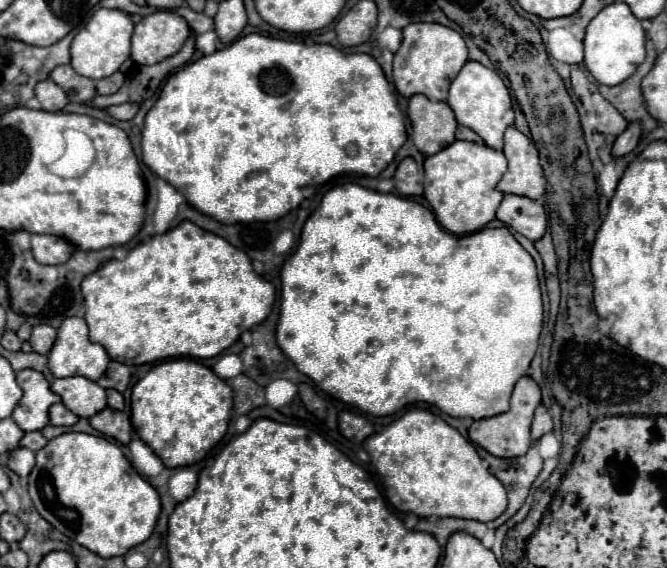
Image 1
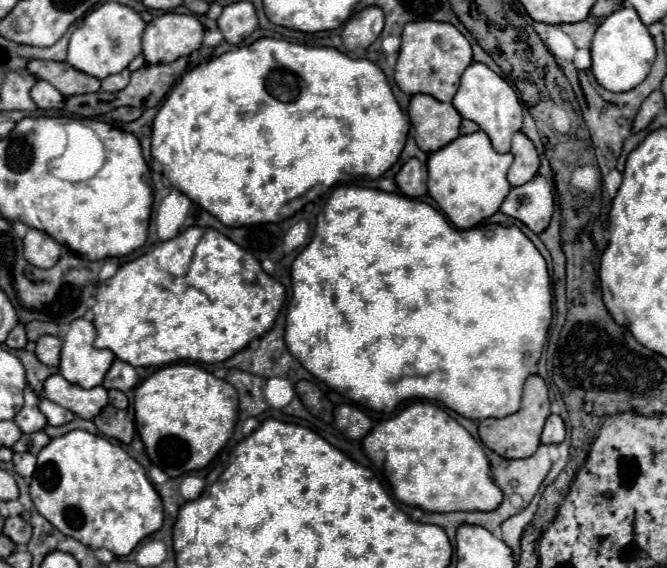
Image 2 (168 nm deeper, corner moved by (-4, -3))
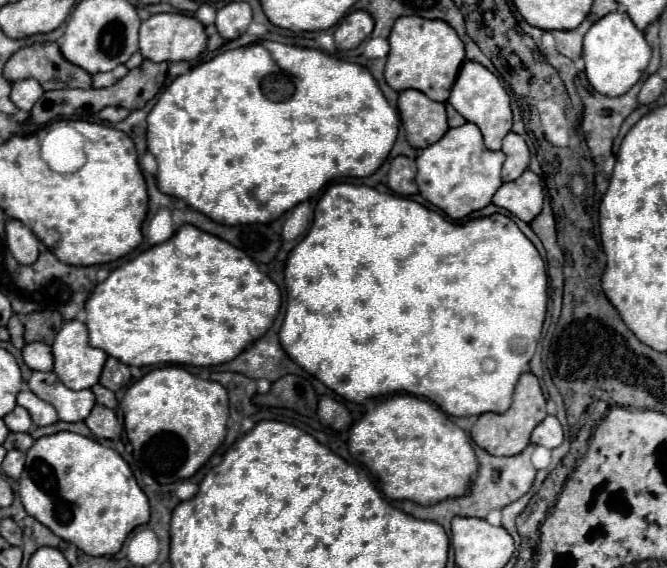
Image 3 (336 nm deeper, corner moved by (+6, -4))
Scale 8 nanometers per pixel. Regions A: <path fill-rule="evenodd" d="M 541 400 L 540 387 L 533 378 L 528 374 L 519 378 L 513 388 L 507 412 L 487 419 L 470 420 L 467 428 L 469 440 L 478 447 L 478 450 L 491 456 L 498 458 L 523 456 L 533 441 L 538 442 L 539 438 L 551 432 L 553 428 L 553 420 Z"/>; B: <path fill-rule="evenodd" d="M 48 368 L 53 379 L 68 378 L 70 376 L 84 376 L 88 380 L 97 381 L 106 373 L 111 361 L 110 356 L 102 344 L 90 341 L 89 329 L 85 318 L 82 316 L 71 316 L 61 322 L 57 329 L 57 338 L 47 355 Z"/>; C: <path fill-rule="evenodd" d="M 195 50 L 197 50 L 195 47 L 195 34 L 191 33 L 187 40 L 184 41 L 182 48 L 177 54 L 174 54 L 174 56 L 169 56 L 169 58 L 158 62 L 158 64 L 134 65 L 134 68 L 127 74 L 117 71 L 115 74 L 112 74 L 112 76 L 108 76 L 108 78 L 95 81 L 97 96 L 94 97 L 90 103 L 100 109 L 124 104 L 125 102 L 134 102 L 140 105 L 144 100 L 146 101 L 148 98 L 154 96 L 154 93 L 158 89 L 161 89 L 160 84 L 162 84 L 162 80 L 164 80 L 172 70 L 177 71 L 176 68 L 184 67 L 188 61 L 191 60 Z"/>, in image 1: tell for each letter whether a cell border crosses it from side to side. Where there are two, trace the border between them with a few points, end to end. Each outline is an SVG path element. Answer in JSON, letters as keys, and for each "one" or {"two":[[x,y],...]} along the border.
{"A":{"two":[[540,402],[535,408],[530,425],[530,436],[533,440]]},"B":"one","C":{"two":[[126,74],[123,84],[118,91],[109,95],[97,95]]}}

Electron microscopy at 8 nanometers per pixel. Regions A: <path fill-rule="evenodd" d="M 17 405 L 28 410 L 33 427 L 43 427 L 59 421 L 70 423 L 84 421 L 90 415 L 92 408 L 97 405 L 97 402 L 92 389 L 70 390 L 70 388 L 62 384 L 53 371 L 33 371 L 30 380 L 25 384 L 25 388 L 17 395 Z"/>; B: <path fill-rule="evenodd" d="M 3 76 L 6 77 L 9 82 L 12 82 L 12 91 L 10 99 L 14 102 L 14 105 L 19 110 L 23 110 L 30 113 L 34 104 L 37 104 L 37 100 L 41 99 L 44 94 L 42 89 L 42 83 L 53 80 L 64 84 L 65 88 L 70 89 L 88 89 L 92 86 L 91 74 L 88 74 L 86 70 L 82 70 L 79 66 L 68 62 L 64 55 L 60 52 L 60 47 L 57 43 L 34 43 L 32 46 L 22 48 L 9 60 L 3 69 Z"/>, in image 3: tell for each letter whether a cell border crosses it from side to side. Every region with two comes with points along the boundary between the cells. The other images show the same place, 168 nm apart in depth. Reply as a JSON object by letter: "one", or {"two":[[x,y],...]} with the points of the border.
{"A":{"two":[[25,388],[28,388],[39,398],[49,403],[55,410],[59,420]]},"B":{"two":[[12,82],[31,77],[41,85]]}}

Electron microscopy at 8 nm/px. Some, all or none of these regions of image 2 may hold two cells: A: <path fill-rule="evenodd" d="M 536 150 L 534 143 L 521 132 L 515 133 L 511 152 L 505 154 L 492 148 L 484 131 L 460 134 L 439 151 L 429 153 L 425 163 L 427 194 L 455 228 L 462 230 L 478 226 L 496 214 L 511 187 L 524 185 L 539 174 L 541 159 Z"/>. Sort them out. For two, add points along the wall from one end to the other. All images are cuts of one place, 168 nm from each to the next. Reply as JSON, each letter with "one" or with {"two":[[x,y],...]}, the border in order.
{"A":{"two":[[511,152],[513,158],[506,173],[507,181],[511,186]]}}

